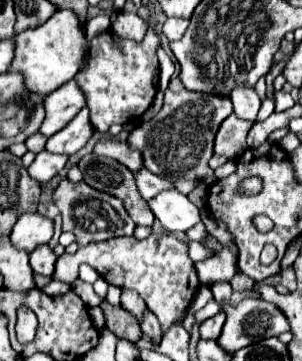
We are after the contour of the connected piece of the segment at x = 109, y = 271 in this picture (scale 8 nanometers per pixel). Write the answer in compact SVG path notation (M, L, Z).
M152 234L146 240L120 236L104 242L90 242L88 246L78 248L78 252L74 254L58 256L52 278L72 284L78 278L78 266L82 262L90 264L106 282L120 288L136 290L146 302L148 310L156 314L162 334L166 334L168 328L172 328L174 324L180 324L186 308L192 304L200 288L194 262L188 256L188 244L172 234Z

